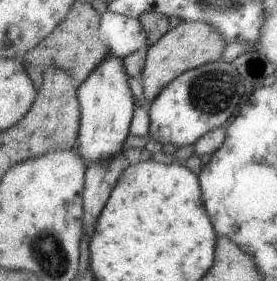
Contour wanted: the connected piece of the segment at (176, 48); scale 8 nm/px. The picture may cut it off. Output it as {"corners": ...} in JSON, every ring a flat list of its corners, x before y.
{"corners":[[173,22,168,32,147,47,145,61,138,77,141,79,144,108,146,109,161,90,179,74,207,62,217,61,226,46,217,34,213,34,213,30,209,30,209,26,203,26,201,22]]}

